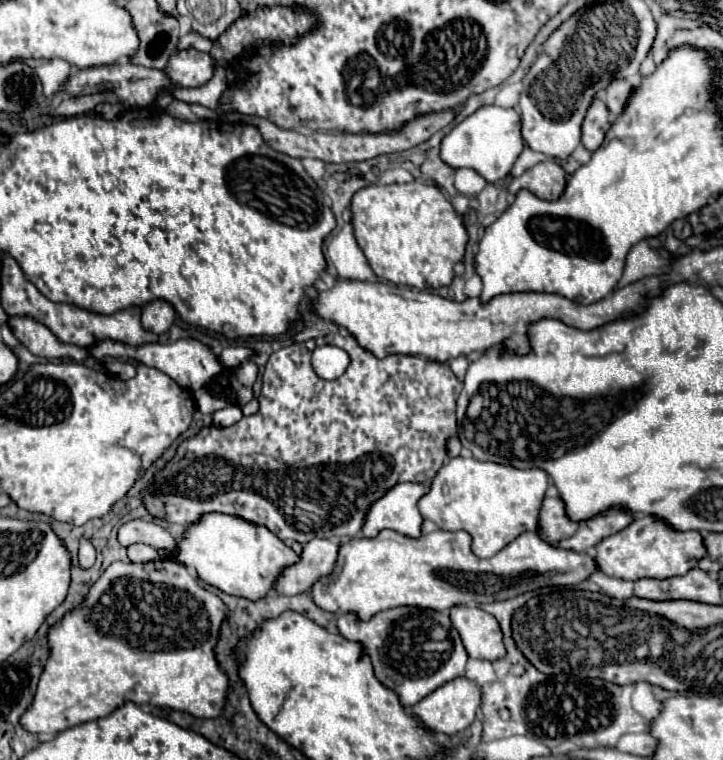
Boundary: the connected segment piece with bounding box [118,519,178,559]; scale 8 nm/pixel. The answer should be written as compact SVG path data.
M144 519L124 523L118 531L118 539L124 547L134 545L134 543L152 545L158 551L166 551L170 559L174 559L178 553L178 541L164 527L160 527L152 521L144 521Z

